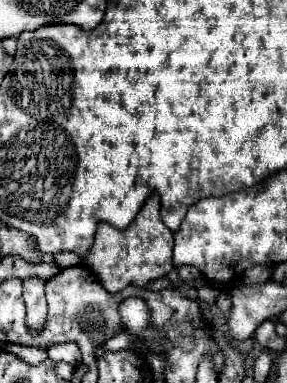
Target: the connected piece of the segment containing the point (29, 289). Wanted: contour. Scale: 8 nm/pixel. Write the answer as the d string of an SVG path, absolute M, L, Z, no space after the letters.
M29 278L23 282L23 298L27 304L27 330L39 332L47 320L47 300L45 300L45 280Z

